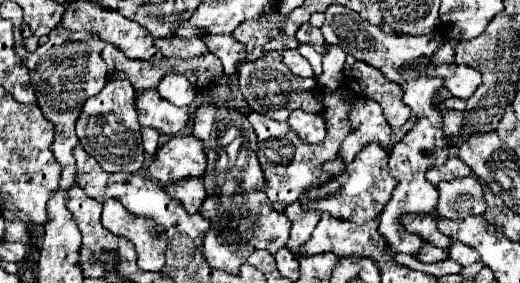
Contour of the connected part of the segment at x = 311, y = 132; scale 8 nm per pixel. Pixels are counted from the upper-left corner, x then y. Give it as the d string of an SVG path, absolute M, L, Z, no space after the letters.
M294 110L288 118L288 124L308 144L318 144L326 136L326 124L324 124L324 118L320 114Z

